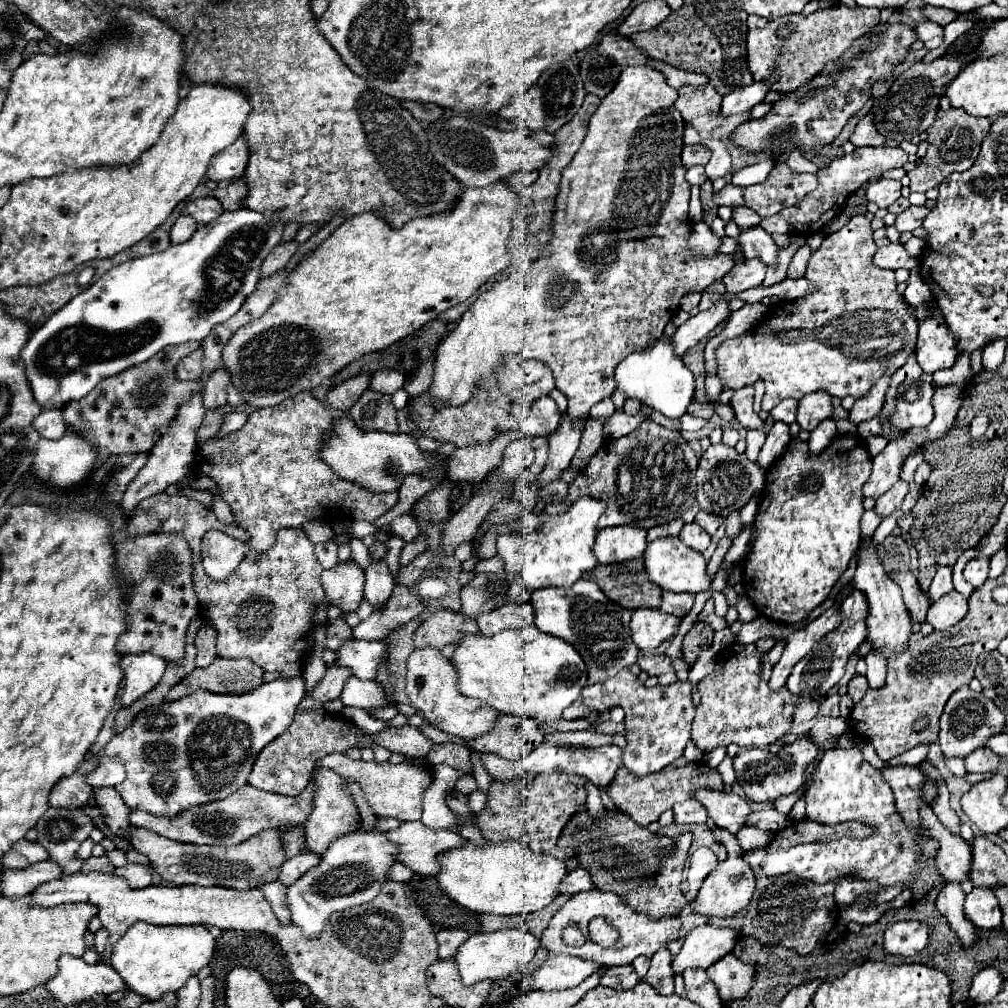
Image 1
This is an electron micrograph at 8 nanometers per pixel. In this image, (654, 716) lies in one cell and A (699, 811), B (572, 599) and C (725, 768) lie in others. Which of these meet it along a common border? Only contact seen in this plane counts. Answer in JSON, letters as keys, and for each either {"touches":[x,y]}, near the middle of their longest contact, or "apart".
{"A":"apart","B":{"touches":[609,678]},"C":"apart"}

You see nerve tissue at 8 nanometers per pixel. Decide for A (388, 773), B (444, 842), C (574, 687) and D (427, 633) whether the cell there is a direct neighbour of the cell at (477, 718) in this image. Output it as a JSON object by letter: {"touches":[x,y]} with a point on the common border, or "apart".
{"A":"apart","B":"apart","C":{"touches":[468,695]},"D":{"touches":[436,650]}}

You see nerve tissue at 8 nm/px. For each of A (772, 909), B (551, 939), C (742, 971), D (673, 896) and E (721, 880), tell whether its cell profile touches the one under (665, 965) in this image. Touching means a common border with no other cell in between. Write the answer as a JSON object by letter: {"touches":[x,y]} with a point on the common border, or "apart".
{"A":"apart","B":{"touches":[658,951]},"C":"apart","D":"apart","E":"apart"}

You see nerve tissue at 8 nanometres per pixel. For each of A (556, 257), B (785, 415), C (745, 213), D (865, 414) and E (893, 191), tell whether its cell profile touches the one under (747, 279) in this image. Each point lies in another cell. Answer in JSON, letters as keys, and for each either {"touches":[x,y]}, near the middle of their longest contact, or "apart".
{"A":{"touches":[728,271]},"B":"apart","C":"apart","D":"apart","E":"apart"}

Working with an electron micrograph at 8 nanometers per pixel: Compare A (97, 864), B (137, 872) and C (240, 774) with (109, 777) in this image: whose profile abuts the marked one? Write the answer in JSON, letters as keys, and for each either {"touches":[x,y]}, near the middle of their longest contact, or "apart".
{"A":"apart","B":"apart","C":{"touches":[120,764]}}

